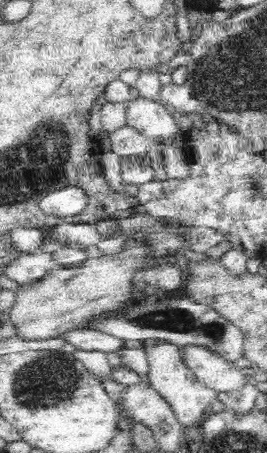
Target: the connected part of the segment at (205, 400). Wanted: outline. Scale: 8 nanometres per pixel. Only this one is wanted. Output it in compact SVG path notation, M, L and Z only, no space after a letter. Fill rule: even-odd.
M147 341L143 348L148 353L150 363L146 378L148 384L170 405L183 430L196 426L202 418L202 412L217 399L217 392L196 380L196 377L186 368L178 346L164 341Z

